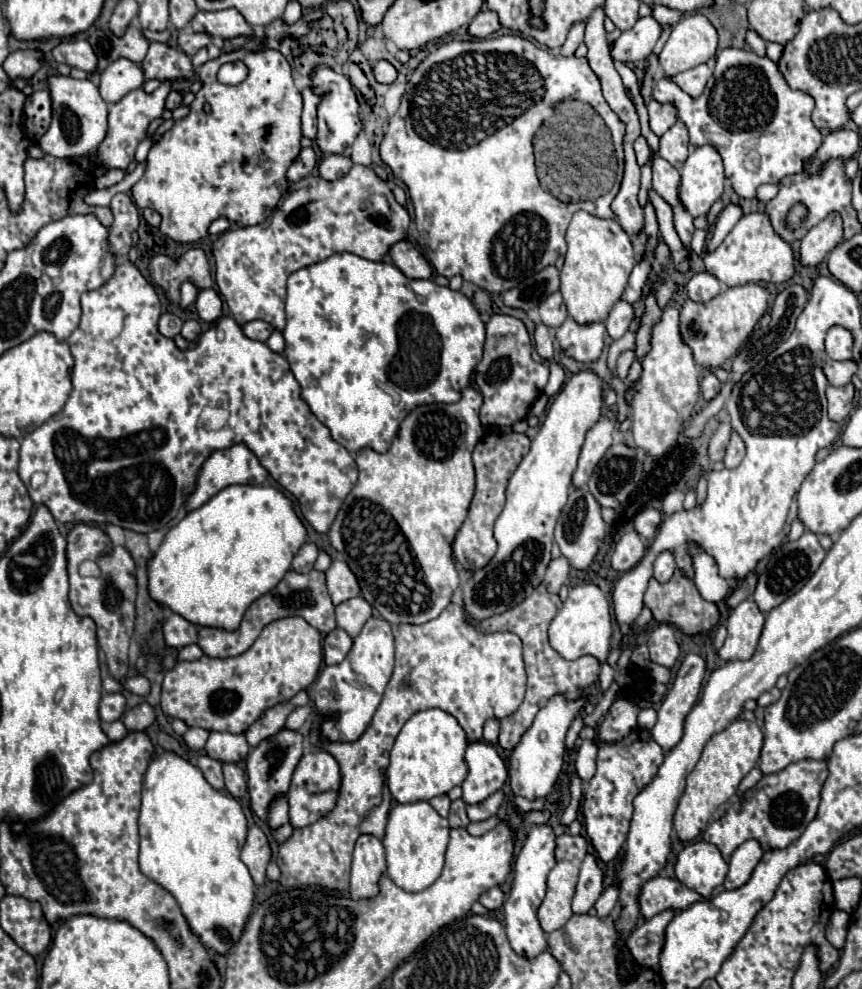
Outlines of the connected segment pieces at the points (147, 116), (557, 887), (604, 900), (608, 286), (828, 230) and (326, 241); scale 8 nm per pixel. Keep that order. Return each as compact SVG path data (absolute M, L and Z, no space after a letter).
M164 81L150 95L144 93L142 89L134 89L128 95L124 95L118 103L110 105L108 135L106 135L104 143L100 145L100 155L98 155L100 163L106 163L106 167L118 167L118 169L126 169L130 165L130 161L134 159L134 151L136 151L138 143L146 137L148 125L164 113L164 101L166 101L166 95L170 93L170 89L172 89L170 81Z
M564 833L556 839L558 847L556 847L556 867L548 873L548 891L546 897L542 901L542 905L538 907L538 921L544 933L552 933L560 927L564 927L564 923L572 917L572 897L574 897L574 889L576 889L576 881L578 881L578 871L580 871L580 863L588 851L588 843L582 835L570 835Z
M612 885L612 887L608 887L602 895L600 895L600 899L596 901L596 915L600 917L600 919L606 919L608 915L612 915L612 911L614 911L614 907L616 907L616 903L618 903L618 885Z
M578 211L566 231L566 263L560 271L560 293L568 307L568 315L580 323L600 323L608 317L612 305L622 297L630 271L634 267L634 249L630 237L618 221L598 219L586 211Z
M832 213L812 227L800 241L800 265L816 267L842 241L842 219Z
M352 165L348 175L336 181L326 181L318 175L304 177L290 185L264 223L226 231L214 241L212 253L220 293L238 325L262 319L282 331L286 325L286 279L290 273L344 251L382 261L392 243L406 239L408 225L406 209L396 203L390 187L370 167Z

